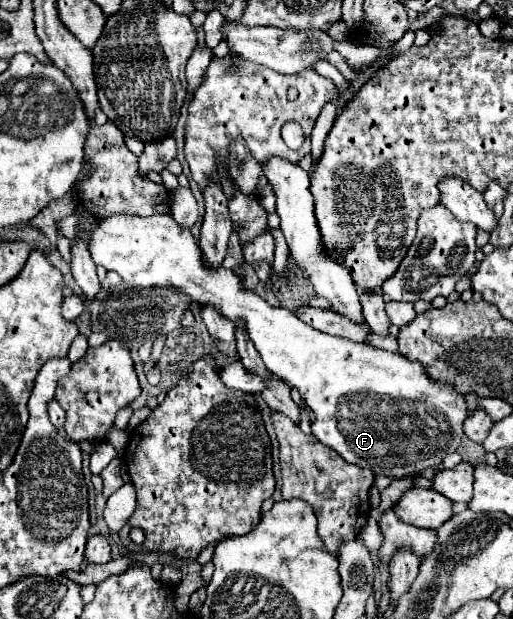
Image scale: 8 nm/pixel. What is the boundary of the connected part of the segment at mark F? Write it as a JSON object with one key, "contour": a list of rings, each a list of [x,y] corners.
{"contour":[[[115,213],[111,217],[99,219],[97,227],[91,231],[81,229],[79,217],[69,215],[57,221],[57,233],[67,237],[71,243],[85,239],[93,263],[105,267],[107,271],[119,273],[123,281],[133,287],[175,287],[195,299],[201,307],[211,305],[213,309],[219,309],[219,313],[223,313],[223,317],[231,319],[233,323],[243,319],[265,367],[291,387],[299,389],[303,401],[315,411],[317,419],[311,425],[313,435],[323,445],[337,451],[347,463],[367,467],[375,475],[401,479],[407,473],[421,473],[429,467],[439,467],[443,455],[453,453],[459,447],[463,439],[463,421],[471,415],[471,411],[467,409],[465,395],[459,393],[451,383],[431,379],[419,361],[409,361],[401,353],[389,353],[371,345],[359,345],[343,337],[321,333],[297,319],[291,311],[271,307],[259,295],[245,289],[233,271],[225,267],[207,269],[201,261],[199,243],[193,239],[191,231],[179,227],[171,215],[139,217],[129,213]]]}

